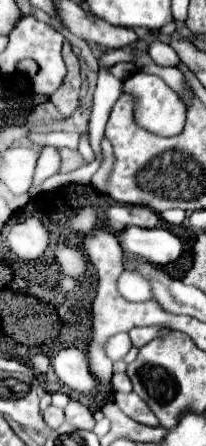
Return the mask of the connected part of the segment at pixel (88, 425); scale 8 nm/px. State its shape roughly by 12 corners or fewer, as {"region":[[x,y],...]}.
{"region":[[77,400],[65,408],[65,420],[81,430],[93,430],[93,414]]}

